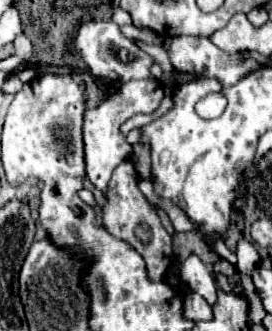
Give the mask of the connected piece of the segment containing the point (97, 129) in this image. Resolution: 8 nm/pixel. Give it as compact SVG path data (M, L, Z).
M131 81L131 83L117 83L111 91L109 99L93 111L85 111L83 119L83 139L85 139L85 161L87 161L87 177L89 181L101 191L107 193L109 179L119 163L131 157L133 145L127 143L127 137L121 133L121 125L137 115L137 113L153 113L163 99L163 87L151 81Z

